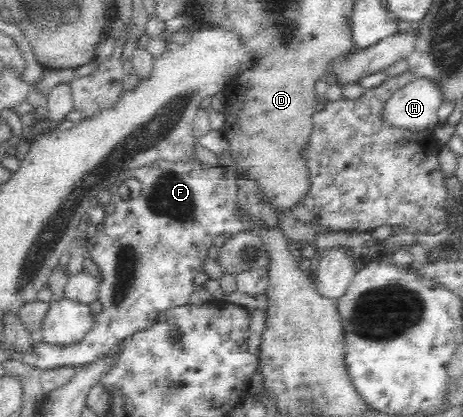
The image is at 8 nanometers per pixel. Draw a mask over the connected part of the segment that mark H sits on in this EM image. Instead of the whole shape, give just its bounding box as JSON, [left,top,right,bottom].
[380,78,443,133]

